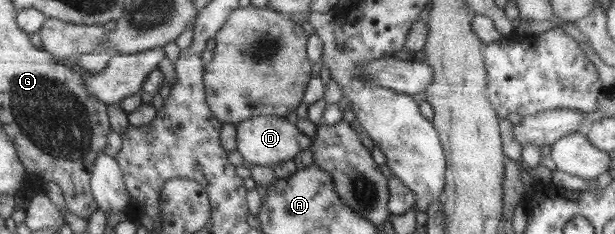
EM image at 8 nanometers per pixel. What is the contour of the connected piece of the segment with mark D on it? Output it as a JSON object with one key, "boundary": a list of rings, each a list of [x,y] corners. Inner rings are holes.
{"boundary":[[[270,115],[253,116],[236,124],[236,150],[244,162],[253,165],[272,167],[283,161],[289,161],[300,151],[307,150],[311,138],[301,133],[289,117]]]}

